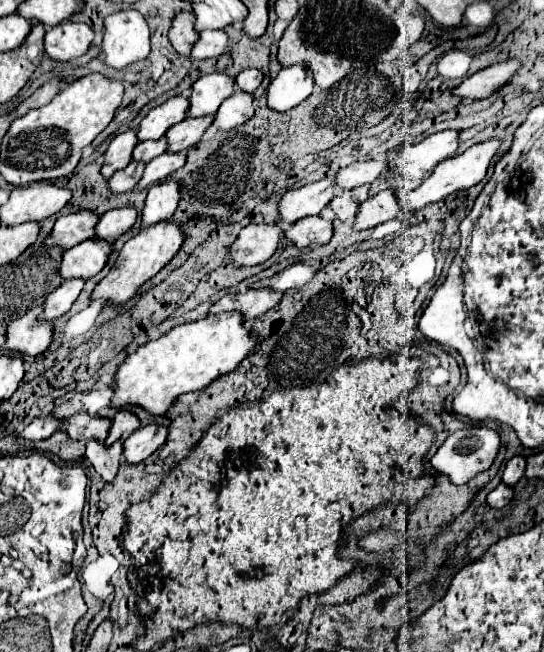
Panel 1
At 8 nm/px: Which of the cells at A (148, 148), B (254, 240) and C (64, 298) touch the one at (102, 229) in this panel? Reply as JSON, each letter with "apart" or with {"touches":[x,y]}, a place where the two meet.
{"A":"apart","B":"apart","C":"apart"}

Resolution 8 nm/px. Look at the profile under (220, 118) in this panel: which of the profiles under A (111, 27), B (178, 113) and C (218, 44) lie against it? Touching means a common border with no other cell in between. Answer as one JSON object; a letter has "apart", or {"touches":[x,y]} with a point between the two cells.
{"A":"apart","B":"apart","C":"apart"}

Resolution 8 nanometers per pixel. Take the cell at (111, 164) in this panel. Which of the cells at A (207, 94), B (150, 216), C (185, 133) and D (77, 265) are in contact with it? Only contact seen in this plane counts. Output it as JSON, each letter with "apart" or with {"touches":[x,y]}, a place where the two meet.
{"A":"apart","B":"apart","C":"apart","D":"apart"}

